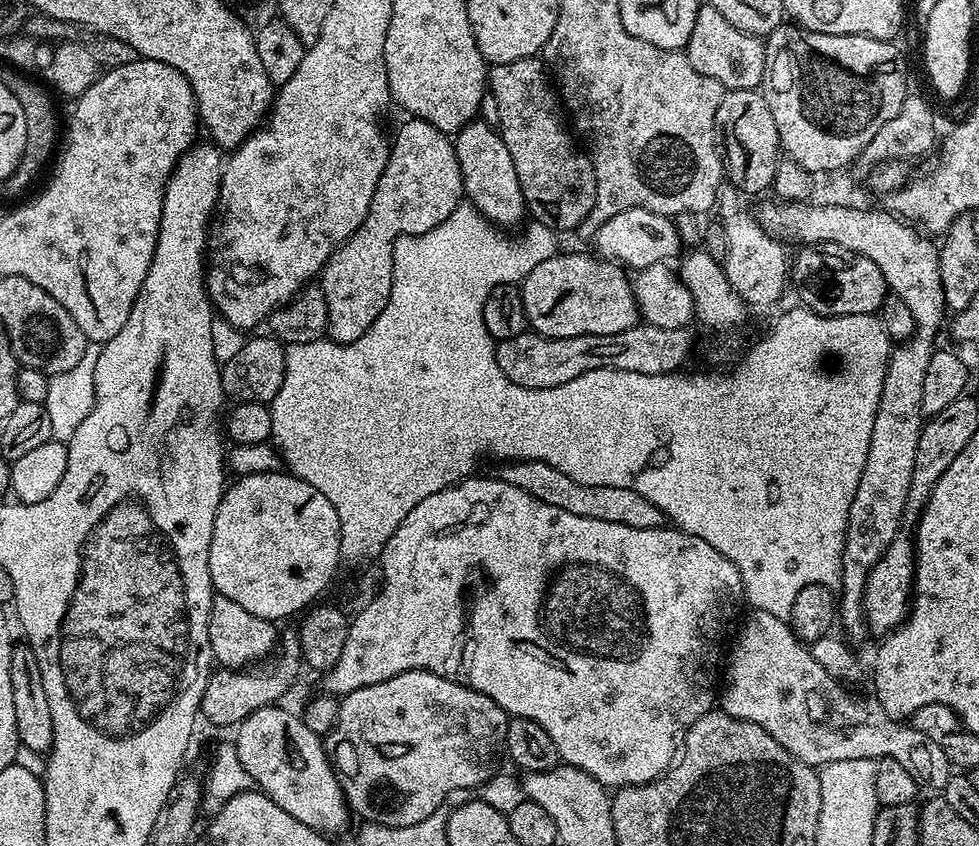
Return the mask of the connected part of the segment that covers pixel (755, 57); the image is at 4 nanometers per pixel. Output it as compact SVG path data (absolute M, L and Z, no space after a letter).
M701 3L698 10L698 19L694 22L694 31L690 34L690 42L686 55L690 66L698 70L698 74L706 74L706 78L714 78L725 90L734 88L759 89L764 82L764 67L766 54L765 41L759 36L751 36L738 26L730 26L718 10L708 3Z

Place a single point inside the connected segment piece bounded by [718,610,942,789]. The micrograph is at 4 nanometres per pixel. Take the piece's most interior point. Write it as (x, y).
(772, 680)

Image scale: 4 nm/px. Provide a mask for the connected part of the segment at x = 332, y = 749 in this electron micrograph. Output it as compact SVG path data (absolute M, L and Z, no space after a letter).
M412 669L403 671L394 678L386 678L377 684L362 686L343 697L339 701L337 722L326 736L326 751L328 759L332 762L332 769L336 771L336 776L340 780L344 797L348 800L349 809L355 815L357 812L361 816L361 821L372 821L386 827L410 827L422 819L428 818L430 814L441 811L445 807L444 799L451 792L460 792L463 788L476 790L491 779L494 773L492 759L495 758L496 751L501 751L509 719L508 713L502 710L502 706L498 706L498 702L494 702L494 698L486 698L486 694L474 690L467 683L459 684L458 681L451 680L448 674L431 672L428 669Z

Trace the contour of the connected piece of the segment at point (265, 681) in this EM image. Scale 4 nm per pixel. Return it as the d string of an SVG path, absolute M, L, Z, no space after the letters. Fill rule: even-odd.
M295 635L283 637L282 648L284 653L277 655L269 668L264 666L252 666L247 670L216 670L209 676L206 682L206 690L202 694L200 711L203 719L208 719L212 724L239 724L250 713L259 708L275 705L284 696L284 691L296 680L296 675L302 669L302 657L300 654L300 642ZM276 660L276 661L275 661Z

